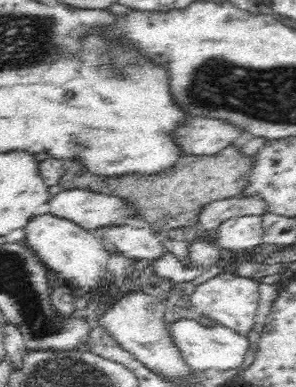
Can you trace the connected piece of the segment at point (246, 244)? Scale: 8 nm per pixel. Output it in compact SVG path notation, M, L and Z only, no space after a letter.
M244 214L229 217L216 227L218 246L227 252L242 254L250 248L264 244L264 225L261 215Z

